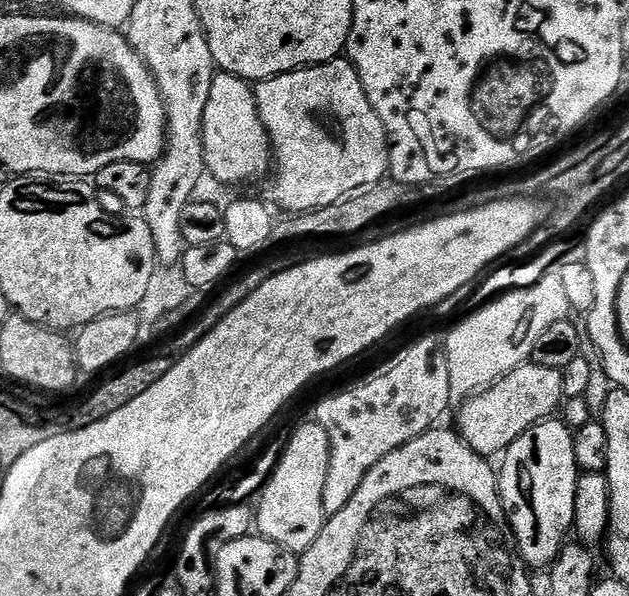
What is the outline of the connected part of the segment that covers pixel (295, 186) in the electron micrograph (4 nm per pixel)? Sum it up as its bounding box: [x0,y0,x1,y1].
[253,57,389,213]

